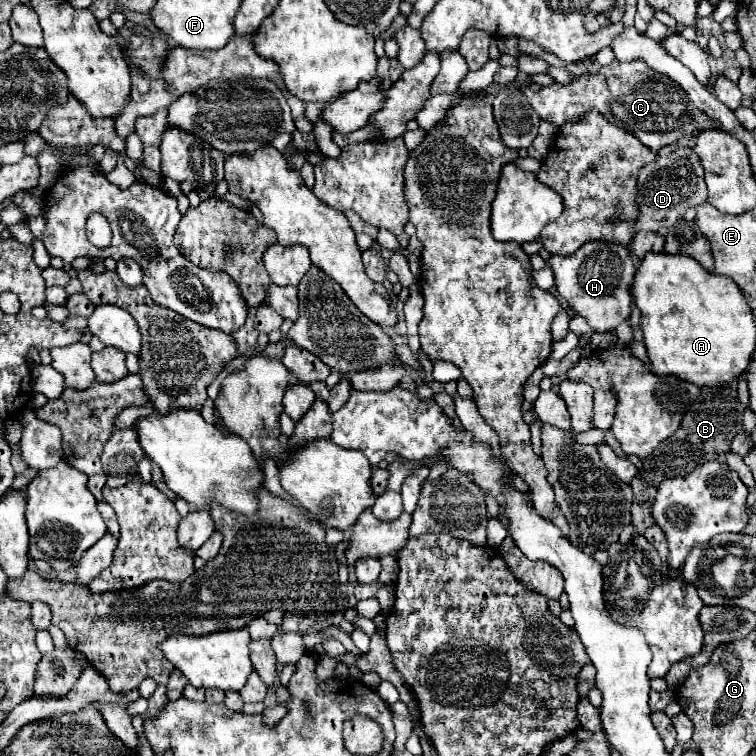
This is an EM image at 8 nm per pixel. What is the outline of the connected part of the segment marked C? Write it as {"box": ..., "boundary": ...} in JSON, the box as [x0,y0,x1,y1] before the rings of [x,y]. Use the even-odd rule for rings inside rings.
{"box":[522,61,720,151],"boundary":[[[612,61],[608,67],[602,67],[600,73],[596,75],[574,77],[570,85],[554,83],[550,87],[542,87],[538,93],[534,93],[532,89],[522,91],[526,93],[530,105],[540,115],[540,119],[552,123],[556,129],[560,129],[564,123],[582,119],[588,113],[588,109],[594,107],[614,125],[632,131],[632,135],[636,135],[652,151],[676,143],[682,135],[690,135],[694,129],[720,127],[716,121],[708,119],[698,107],[690,103],[688,95],[682,91],[680,85],[672,83],[672,79],[666,79],[666,75],[652,71],[642,61],[632,63]]]}

